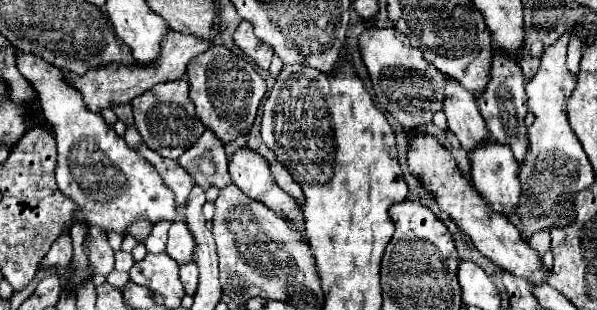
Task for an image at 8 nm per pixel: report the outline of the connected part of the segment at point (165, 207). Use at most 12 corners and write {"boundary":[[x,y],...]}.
{"boundary":[[40,56],[16,66],[58,144],[56,182],[76,204],[88,272],[108,234],[176,222],[174,194]]}

